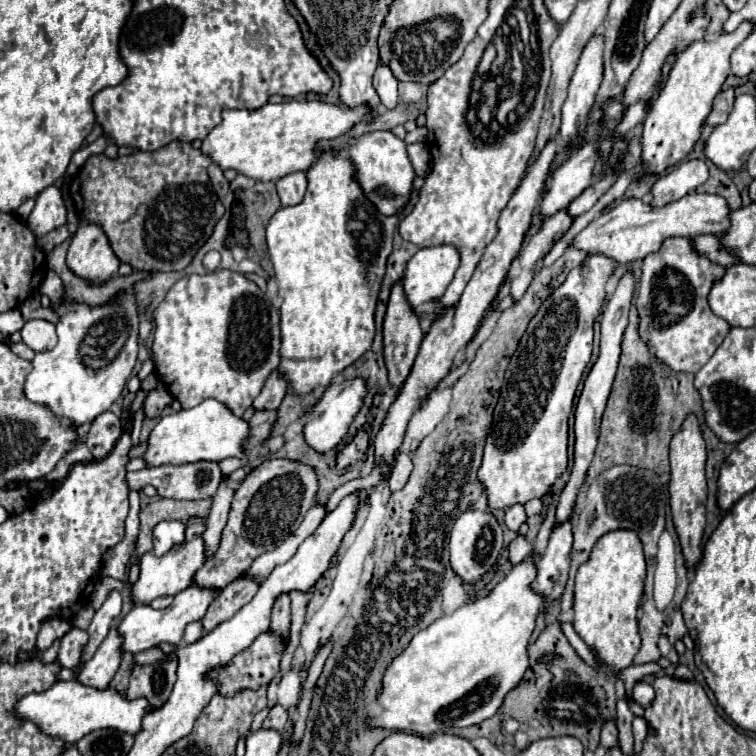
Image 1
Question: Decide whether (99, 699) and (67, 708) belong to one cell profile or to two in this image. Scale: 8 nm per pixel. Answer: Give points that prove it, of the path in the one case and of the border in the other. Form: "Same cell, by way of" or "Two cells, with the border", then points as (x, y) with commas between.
Same cell, by way of (83, 707)

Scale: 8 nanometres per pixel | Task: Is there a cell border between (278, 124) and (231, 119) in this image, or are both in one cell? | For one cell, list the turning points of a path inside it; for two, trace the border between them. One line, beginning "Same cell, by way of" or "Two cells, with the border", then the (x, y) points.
Same cell, by way of (267, 133)

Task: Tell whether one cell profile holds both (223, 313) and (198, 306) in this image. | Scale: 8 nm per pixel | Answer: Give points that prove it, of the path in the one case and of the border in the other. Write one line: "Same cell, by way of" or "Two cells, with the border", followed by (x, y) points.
Same cell, by way of (211, 313)

